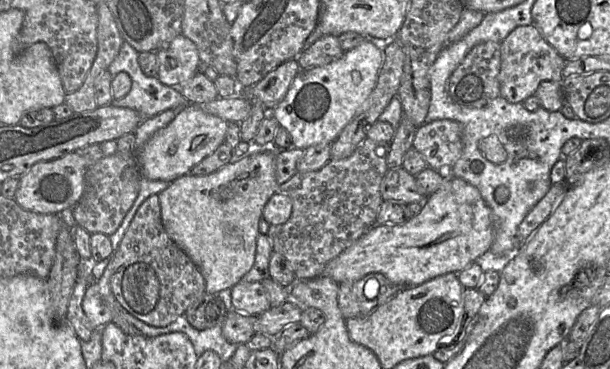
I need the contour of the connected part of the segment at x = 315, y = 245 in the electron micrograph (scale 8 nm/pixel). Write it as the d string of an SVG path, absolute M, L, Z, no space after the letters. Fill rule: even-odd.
M371 139L365 140L355 149L355 151L347 158L340 160L330 159L321 169L311 172L296 172L289 180L279 186L279 190L288 195L292 200L292 213L287 222L280 225L270 225L267 237L271 240L273 251L281 254L289 264L289 269L293 271L296 280L314 279L323 275L328 263L343 252L348 246L359 239L371 227L377 225L377 214L383 199L380 194L381 182L389 170L387 167L387 156L391 148L391 143L375 142Z

